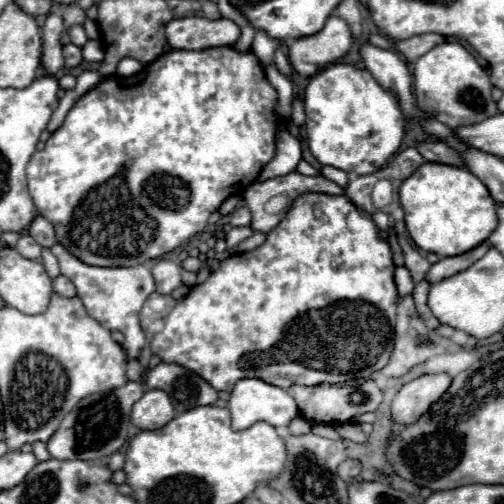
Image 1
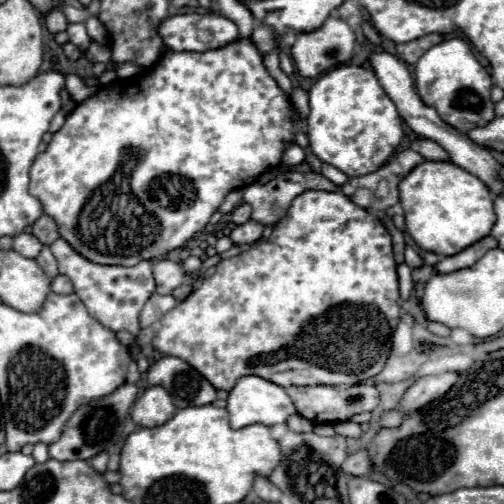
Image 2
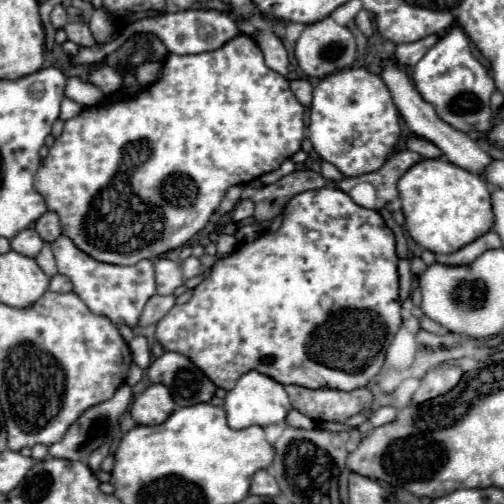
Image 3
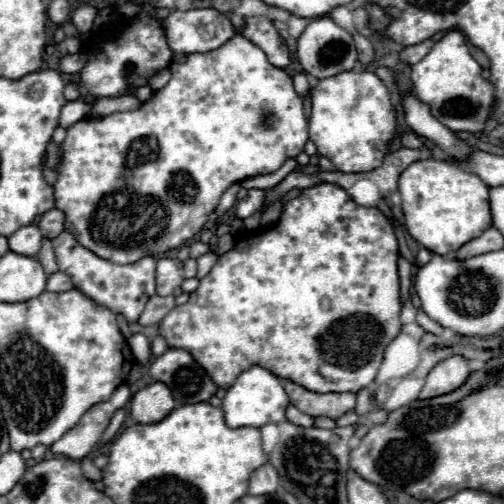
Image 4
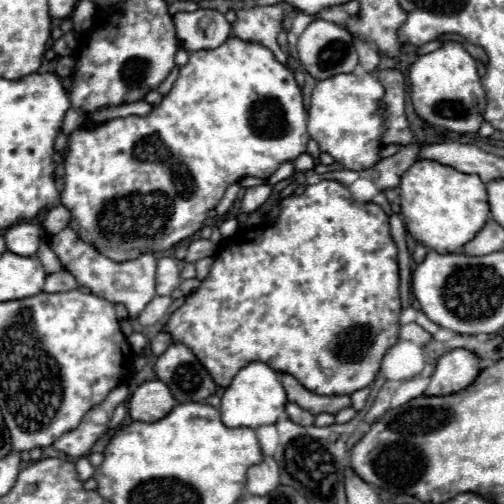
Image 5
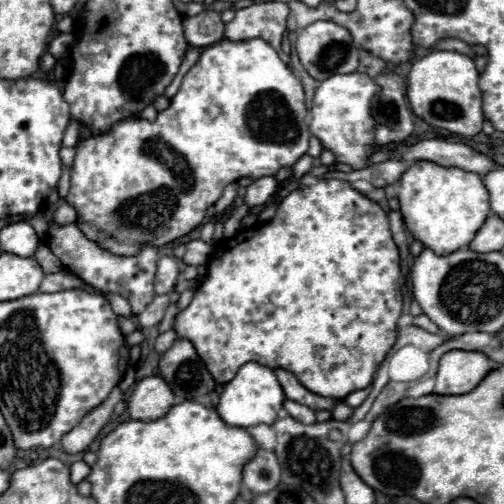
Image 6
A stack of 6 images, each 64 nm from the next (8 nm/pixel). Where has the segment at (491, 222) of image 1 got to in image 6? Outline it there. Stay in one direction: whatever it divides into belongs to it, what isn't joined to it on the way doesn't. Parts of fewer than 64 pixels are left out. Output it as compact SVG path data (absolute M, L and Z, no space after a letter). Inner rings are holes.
M418 160L400 178L400 213L410 234L436 254L452 254L468 246L490 214L488 190L476 172Z

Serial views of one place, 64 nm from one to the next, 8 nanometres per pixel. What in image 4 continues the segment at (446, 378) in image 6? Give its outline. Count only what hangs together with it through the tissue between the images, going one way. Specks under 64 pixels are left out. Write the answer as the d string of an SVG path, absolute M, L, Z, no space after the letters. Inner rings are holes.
M454 354L432 368L432 372L426 376L426 384L420 392L420 398L434 398L454 392L468 380L470 374L472 370L468 366L468 360L460 354Z

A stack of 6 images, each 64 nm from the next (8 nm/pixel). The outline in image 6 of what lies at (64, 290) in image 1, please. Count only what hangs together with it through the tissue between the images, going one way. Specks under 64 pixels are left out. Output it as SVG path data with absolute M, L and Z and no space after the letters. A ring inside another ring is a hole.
M62 270L56 274L46 274L40 284L40 292L60 292L60 290L80 288L80 286L82 282L78 276L72 276L68 270Z

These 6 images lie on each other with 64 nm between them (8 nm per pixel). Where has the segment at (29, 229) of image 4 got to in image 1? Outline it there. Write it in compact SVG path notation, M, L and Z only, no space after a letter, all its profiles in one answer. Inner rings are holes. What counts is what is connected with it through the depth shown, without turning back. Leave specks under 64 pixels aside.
M22 234L22 236L20 236L20 240L18 240L18 244L16 244L16 252L18 252L18 254L22 254L24 258L38 260L38 258L40 258L42 248L40 248L40 244L38 244L30 234Z

